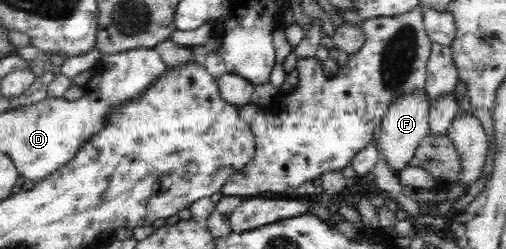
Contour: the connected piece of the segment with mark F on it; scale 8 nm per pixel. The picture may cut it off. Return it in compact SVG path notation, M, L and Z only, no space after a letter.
M416 90L415 93L404 94L389 104L388 110L381 120L381 136L378 142L382 158L384 158L390 171L395 173L395 176L399 176L399 172L407 166L409 160L416 154L421 140L429 135L429 109L425 90Z

